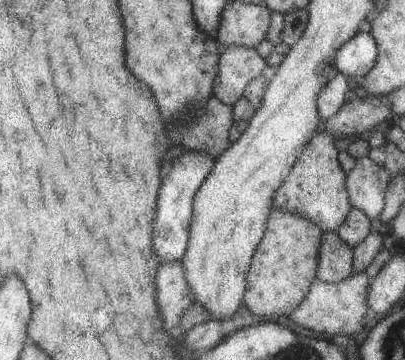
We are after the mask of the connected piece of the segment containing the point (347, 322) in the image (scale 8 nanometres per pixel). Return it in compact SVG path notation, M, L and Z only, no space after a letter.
M365 272L363 274L351 274L349 278L345 278L337 284L313 280L303 302L299 302L299 306L295 310L291 310L291 314L287 318L305 330L311 330L313 334L343 336L343 338L355 336L355 332L359 332L363 326L363 316L367 310L365 296L367 296L369 282L371 282L371 278Z

